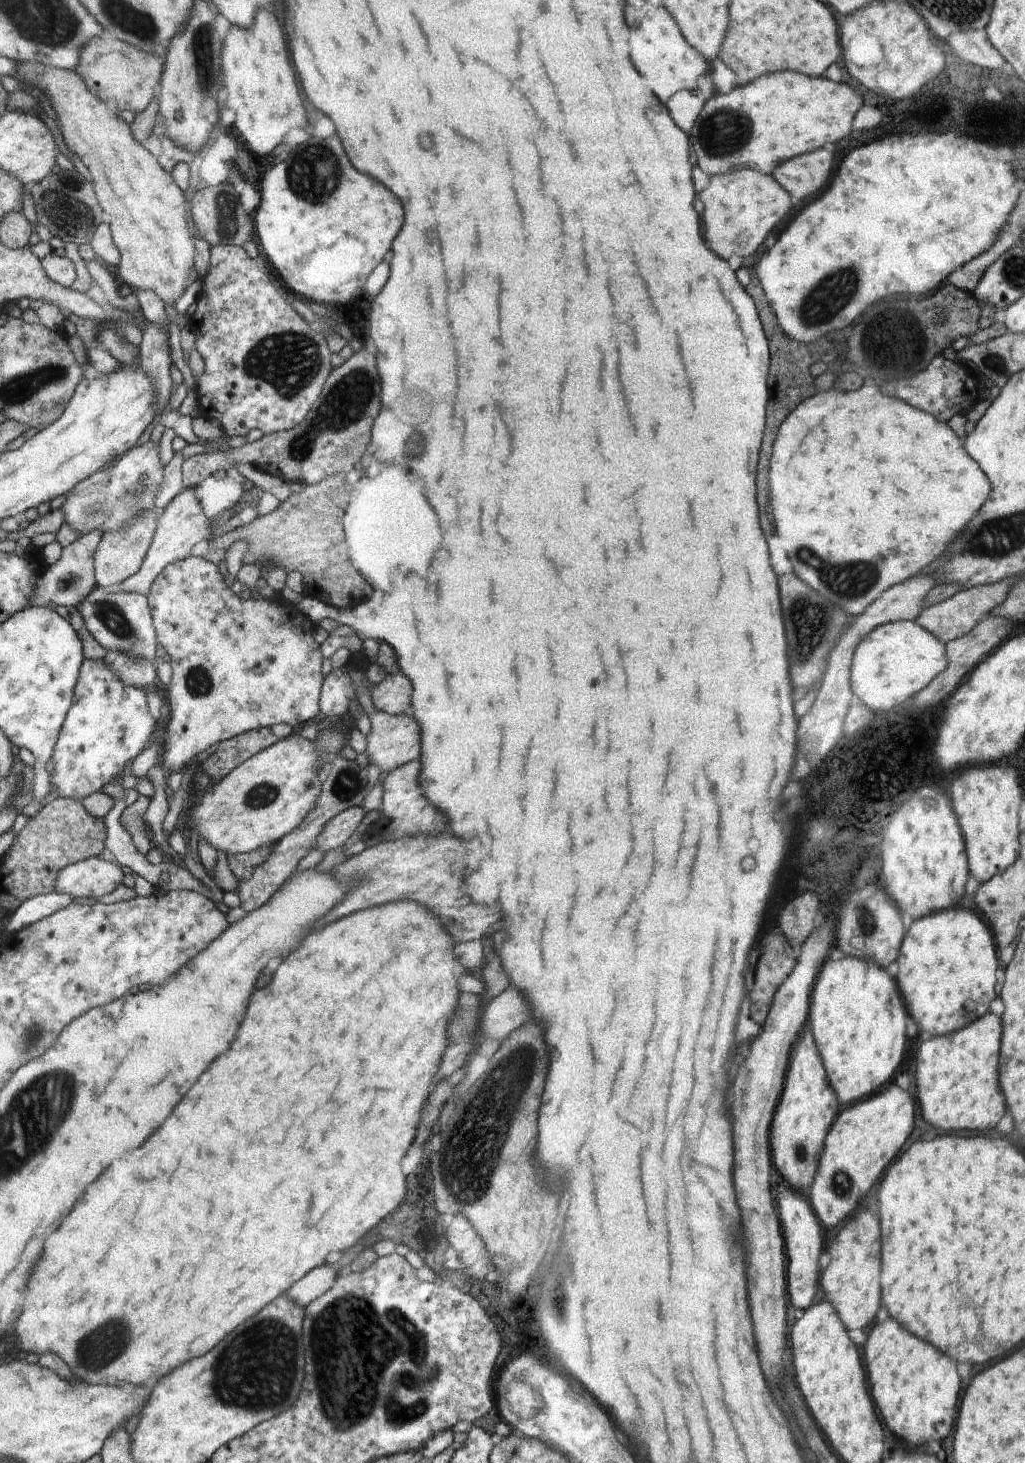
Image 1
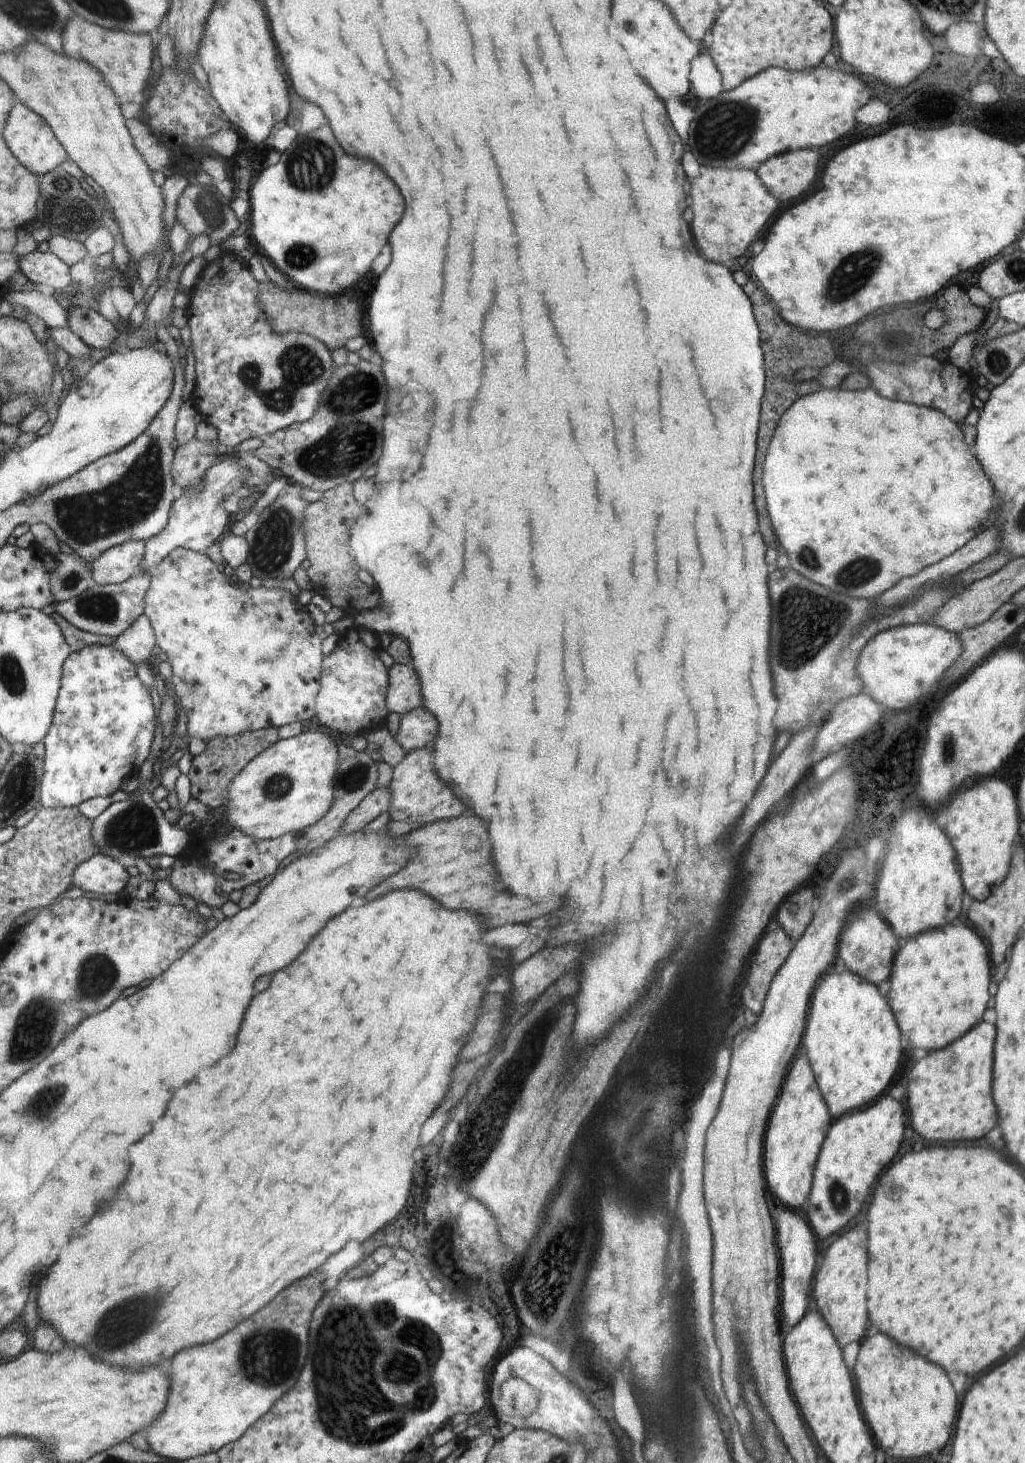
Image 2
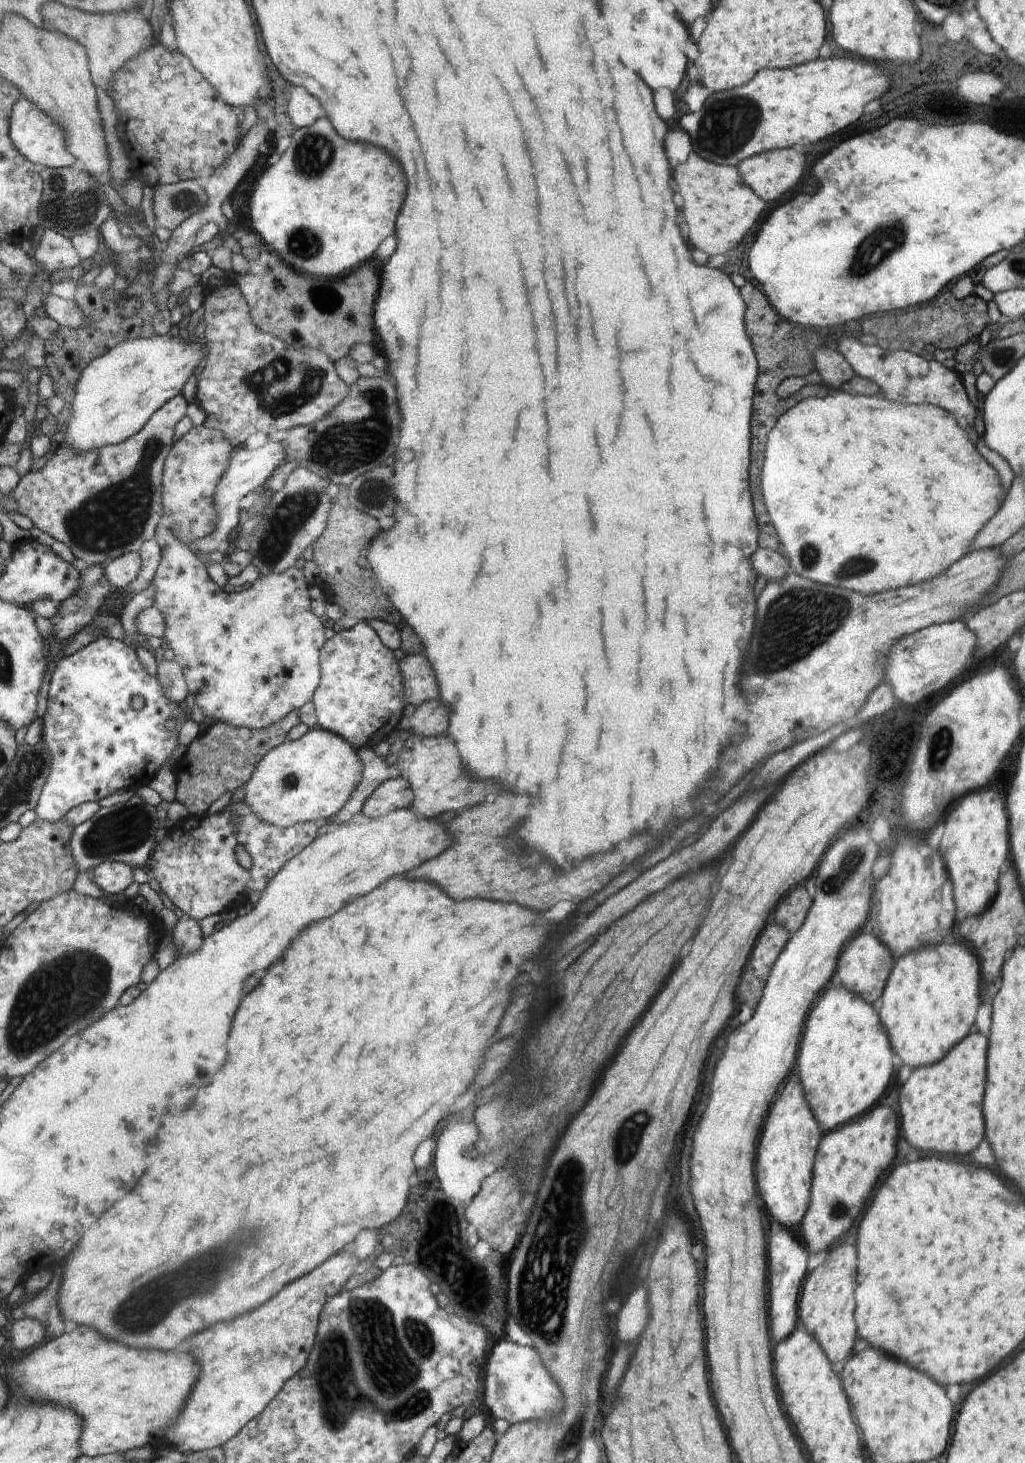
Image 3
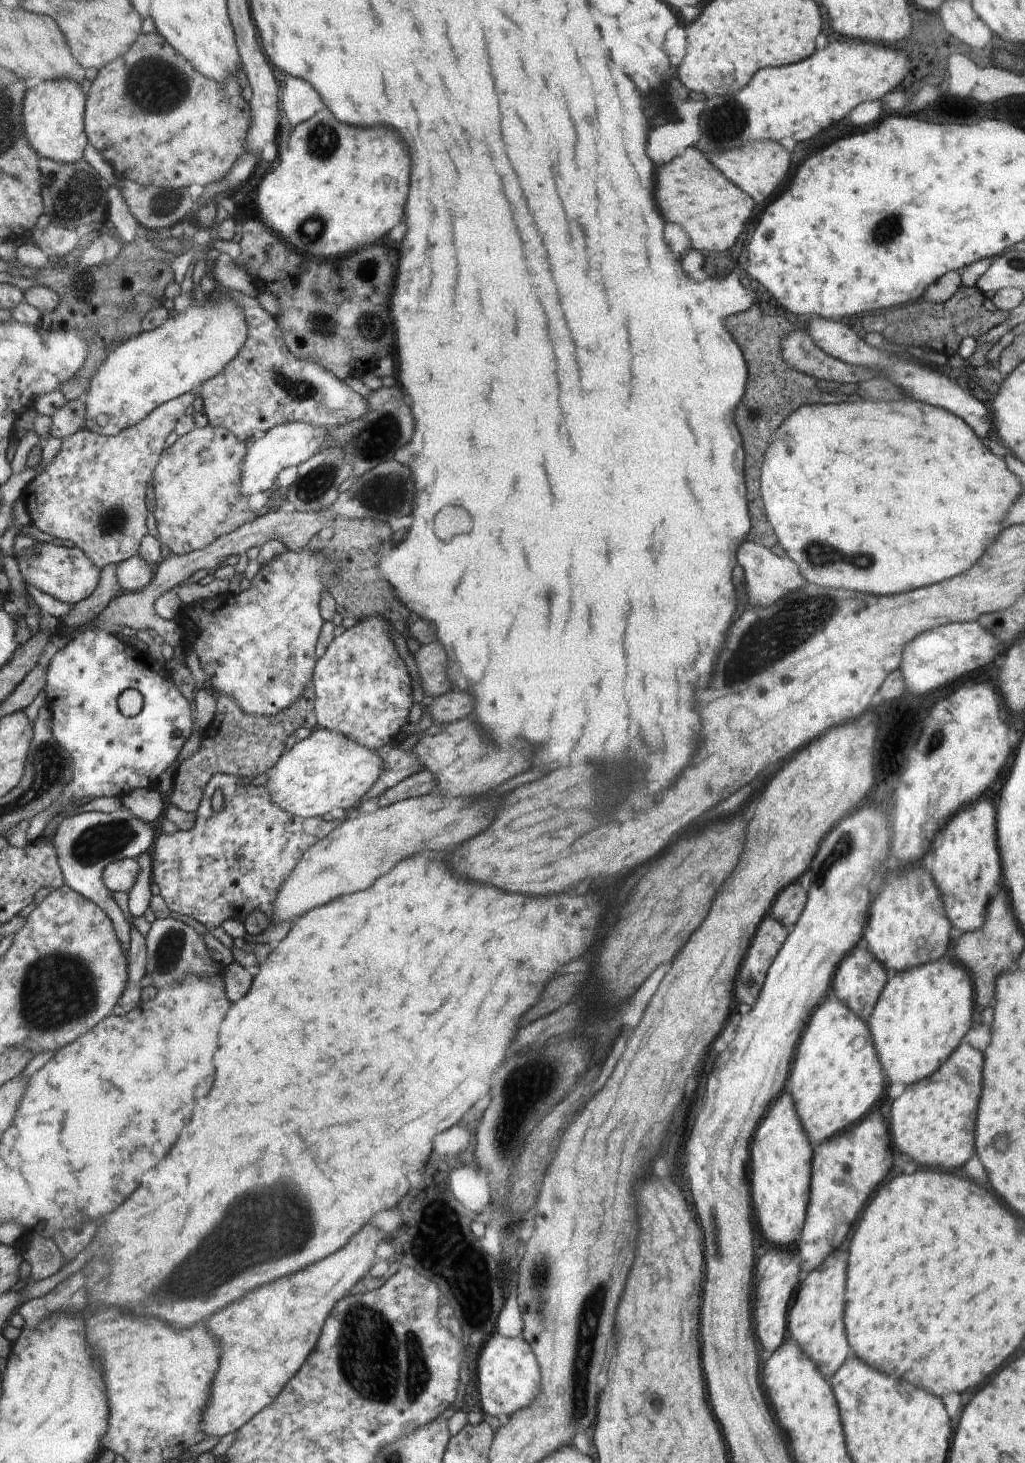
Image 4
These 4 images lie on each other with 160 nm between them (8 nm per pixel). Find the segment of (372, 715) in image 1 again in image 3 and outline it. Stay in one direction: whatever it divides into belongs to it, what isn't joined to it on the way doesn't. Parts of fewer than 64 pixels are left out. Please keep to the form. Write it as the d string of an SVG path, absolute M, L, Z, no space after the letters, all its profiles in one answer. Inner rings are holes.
M426 701L422 705L409 710L408 716L402 719L402 730L413 730L413 735L424 735L426 737L437 737L448 733L451 724L451 708L442 701Z

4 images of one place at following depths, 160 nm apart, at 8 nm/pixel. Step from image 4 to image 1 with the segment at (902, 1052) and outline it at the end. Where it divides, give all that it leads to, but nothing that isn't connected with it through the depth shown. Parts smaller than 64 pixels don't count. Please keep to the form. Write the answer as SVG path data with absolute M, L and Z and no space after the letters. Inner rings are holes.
M945 910L916 920L905 932L895 981L918 1034L952 1034L989 1012L998 989L997 947L985 922L970 910Z

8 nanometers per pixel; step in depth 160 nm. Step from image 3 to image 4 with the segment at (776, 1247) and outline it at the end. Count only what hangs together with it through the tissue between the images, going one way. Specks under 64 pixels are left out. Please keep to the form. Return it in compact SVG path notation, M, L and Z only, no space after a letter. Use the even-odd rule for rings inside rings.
M770 1248L757 1264L757 1273L754 1274L756 1288L754 1305L754 1322L757 1323L758 1340L762 1343L762 1348L768 1352L776 1351L780 1344L784 1342L786 1334L786 1314L790 1296L798 1284L798 1274L800 1274L798 1262L792 1260L790 1250L782 1248Z

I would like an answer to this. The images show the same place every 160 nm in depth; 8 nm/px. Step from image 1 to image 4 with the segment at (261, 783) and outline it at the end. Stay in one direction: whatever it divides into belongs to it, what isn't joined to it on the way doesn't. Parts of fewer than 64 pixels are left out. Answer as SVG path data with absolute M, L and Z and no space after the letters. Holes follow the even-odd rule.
M314 728L308 738L285 750L282 758L269 770L265 787L282 810L304 819L321 817L334 808L345 811L359 808L363 796L380 776L382 767L383 760L376 751L345 734Z

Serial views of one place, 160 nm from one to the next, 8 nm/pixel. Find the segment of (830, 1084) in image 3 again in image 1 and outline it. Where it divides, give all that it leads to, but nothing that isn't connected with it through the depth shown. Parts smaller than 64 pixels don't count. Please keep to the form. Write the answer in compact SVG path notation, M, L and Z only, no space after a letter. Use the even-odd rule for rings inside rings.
M851 956L826 962L813 990L809 1028L817 1041L818 1052L826 1066L826 1074L830 1076L829 1083L842 1107L854 1104L856 1100L870 1096L872 1092L882 1090L890 1082L894 1070L902 1062L906 1048L906 1016L907 1006L897 982L875 962L853 959Z

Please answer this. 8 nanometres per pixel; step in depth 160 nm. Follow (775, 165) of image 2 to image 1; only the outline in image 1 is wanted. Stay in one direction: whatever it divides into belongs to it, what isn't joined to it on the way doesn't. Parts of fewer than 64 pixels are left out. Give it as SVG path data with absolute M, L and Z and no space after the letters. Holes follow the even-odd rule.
M828 147L802 154L798 158L792 158L790 162L784 162L774 170L774 178L788 191L794 194L794 198L804 200L806 196L814 196L832 172L832 152Z

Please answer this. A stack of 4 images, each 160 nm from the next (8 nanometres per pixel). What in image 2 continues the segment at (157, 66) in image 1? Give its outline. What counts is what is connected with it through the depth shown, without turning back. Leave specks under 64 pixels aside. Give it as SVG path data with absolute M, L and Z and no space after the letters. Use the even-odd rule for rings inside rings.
M69 16L62 28L63 52L77 59L84 59L98 69L106 84L112 88L120 102L132 102L136 94L142 94L146 80L151 78L152 40L148 33L132 34L126 30L108 30L88 22L81 16Z

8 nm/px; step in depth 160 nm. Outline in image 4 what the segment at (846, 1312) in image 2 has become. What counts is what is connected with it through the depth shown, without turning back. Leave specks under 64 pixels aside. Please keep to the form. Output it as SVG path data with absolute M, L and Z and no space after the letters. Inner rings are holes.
M837 1252L830 1253L822 1264L804 1278L789 1314L791 1338L805 1351L821 1375L828 1379L834 1376L850 1352L843 1321L845 1276L846 1260L838 1258Z

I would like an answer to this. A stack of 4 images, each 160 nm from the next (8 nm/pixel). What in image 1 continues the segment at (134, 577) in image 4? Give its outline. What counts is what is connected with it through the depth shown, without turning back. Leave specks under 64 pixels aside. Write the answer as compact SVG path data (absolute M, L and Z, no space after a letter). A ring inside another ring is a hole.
M154 511L138 517L133 524L123 527L117 533L101 536L96 552L94 553L95 581L98 586L119 586L122 581L136 574L144 564L146 553L152 544L153 534L156 532L157 514Z

